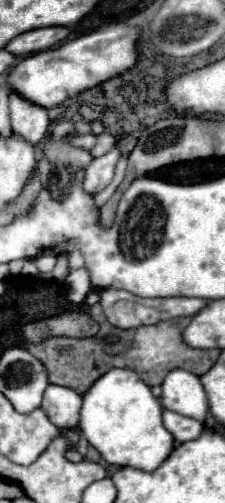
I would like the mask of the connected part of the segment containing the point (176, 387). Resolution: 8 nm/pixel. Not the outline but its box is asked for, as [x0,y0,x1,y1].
[161,369,207,421]

